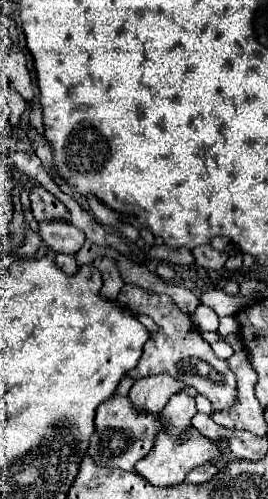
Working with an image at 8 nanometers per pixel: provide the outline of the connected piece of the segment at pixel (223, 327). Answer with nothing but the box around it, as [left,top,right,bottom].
[218,315,240,335]

